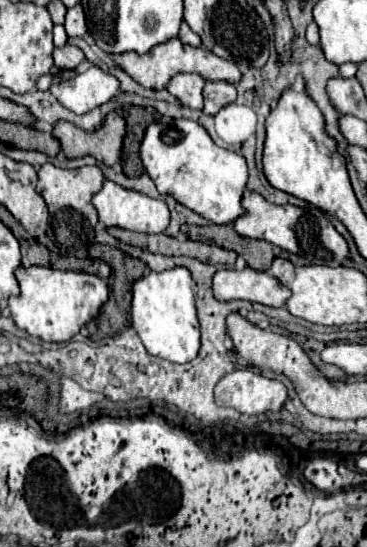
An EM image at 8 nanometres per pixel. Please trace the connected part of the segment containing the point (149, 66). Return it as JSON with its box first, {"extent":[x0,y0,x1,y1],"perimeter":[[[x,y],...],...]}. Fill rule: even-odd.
{"extent":[110,37,242,89],"perimeter":[[[178,37],[166,41],[166,43],[160,43],[156,47],[152,47],[148,53],[144,55],[138,55],[134,51],[130,53],[120,53],[120,55],[110,55],[118,67],[122,67],[134,81],[138,81],[142,87],[150,87],[150,89],[164,89],[166,83],[170,81],[172,75],[176,73],[198,73],[202,75],[204,79],[210,79],[210,81],[228,81],[228,83],[238,83],[242,73],[238,71],[236,63],[234,61],[228,61],[228,59],[222,59],[218,55],[214,55],[212,51],[204,49],[204,47],[192,47],[192,45],[186,45],[182,43]]]}

